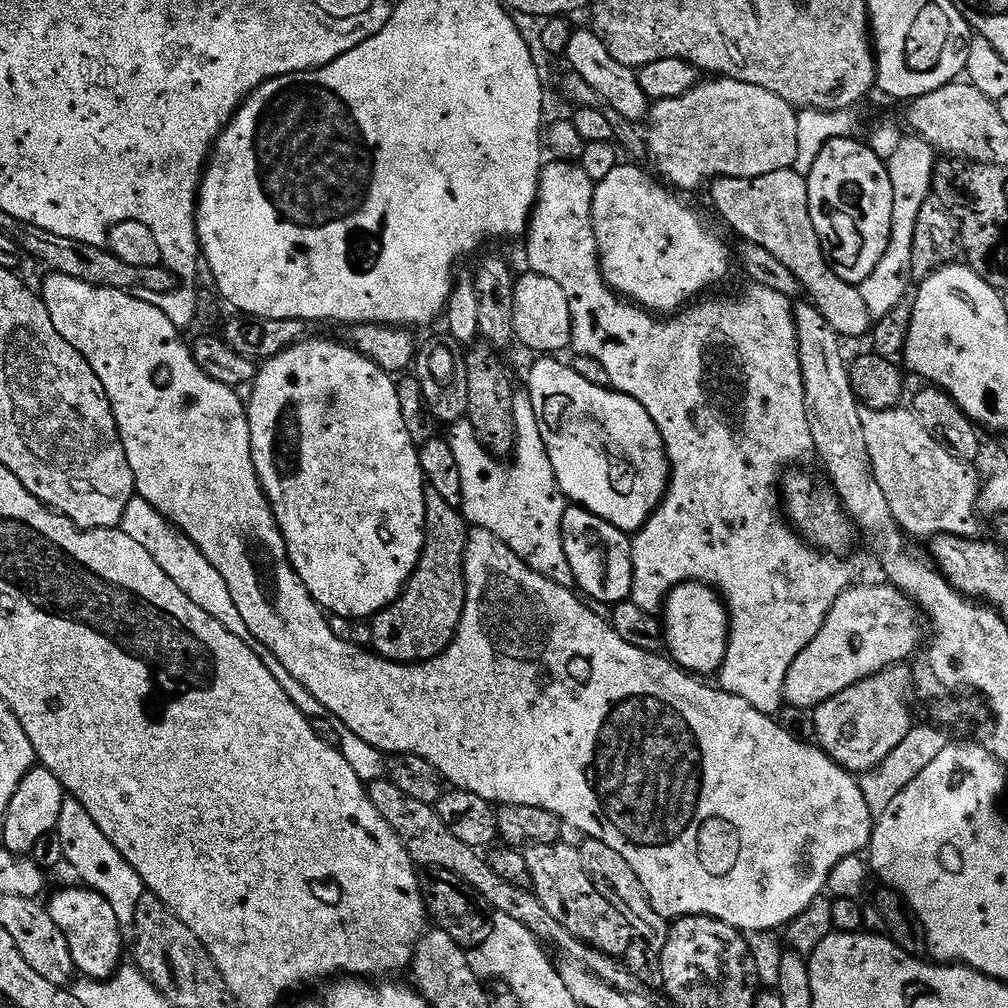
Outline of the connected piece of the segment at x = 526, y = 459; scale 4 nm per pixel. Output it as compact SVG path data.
M520 394L516 397L516 409L514 410L515 428L516 428L516 451L512 456L514 463L510 466L504 465L497 457L489 452L484 446L483 441L477 436L476 428L469 420L463 420L455 422L455 424L449 427L446 439L448 441L451 450L454 453L454 458L457 459L458 468L462 475L462 494L463 502L461 504L461 512L464 515L464 519L468 521L472 528L481 528L482 530L490 530L490 534L497 536L502 542L506 542L506 546L510 546L510 550L514 550L514 554L518 554L522 558L522 562L526 562L526 566L530 566L530 570L534 570L538 574L542 574L546 578L550 578L550 582L554 582L558 586L563 588L576 588L576 579L574 578L574 570L570 570L570 562L566 558L566 550L564 544L564 509L566 507L566 497L564 491L558 486L558 478L554 474L554 466L550 462L548 448L545 446L544 431L540 424L540 420L537 417L537 411L532 408L532 397L528 394Z

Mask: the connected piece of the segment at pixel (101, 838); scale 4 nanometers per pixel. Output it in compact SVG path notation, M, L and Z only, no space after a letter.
M65 798L62 802L62 814L56 823L56 832L62 838L65 861L81 868L84 871L83 883L93 891L100 892L110 902L111 909L118 916L120 927L124 930L135 929L138 898L144 896L146 889L134 866L130 866L130 862L126 862L122 854L118 854L114 842L110 842L110 838L106 838L106 834L98 830L94 818L86 814L86 810L77 800Z

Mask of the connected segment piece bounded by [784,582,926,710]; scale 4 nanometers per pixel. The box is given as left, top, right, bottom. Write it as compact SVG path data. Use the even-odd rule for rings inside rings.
M887 582L859 584L841 594L814 642L810 642L810 646L806 646L806 650L794 658L790 674L786 674L785 705L815 710L820 704L834 698L834 694L842 694L842 690L882 670L893 668L895 664L911 661L920 643L922 648L926 628L915 602Z

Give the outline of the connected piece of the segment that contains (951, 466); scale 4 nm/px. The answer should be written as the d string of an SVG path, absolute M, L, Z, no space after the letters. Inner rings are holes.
M911 410L881 412L878 420L880 433L872 430L868 434L868 442L873 445L870 458L878 486L882 486L882 494L886 494L886 502L890 502L894 518L905 533L912 538L979 537L978 501L982 480L976 477L972 469L975 467L959 460L939 444Z

